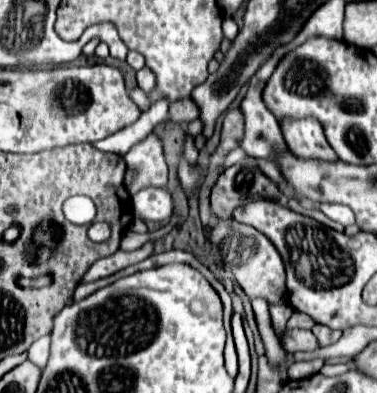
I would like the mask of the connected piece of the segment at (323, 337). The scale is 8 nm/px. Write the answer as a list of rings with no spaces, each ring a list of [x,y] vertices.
[[[314,325],[312,333],[316,335],[320,347],[328,347],[328,345],[336,343],[336,341],[342,337],[342,331],[332,331],[332,329],[326,329],[326,327],[322,327],[322,325]]]

